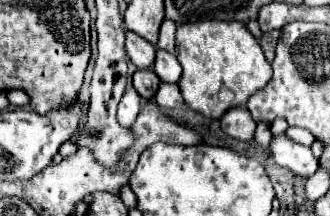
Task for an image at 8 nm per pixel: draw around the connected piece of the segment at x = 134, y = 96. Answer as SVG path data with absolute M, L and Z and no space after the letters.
M134 65L128 66L129 77L126 85L125 92L118 104L116 118L120 121L120 125L130 127L132 121L136 119L138 111L140 111L140 95L136 93L132 85L132 75L137 71Z

